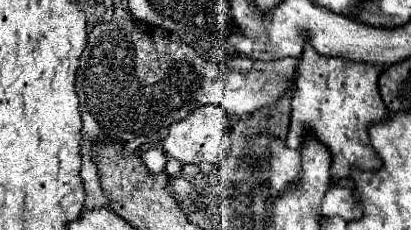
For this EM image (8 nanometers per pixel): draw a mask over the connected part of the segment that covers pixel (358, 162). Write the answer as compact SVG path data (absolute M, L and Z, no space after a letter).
M305 44L305 50L297 64L297 80L293 94L293 112L287 142L289 148L299 148L305 130L315 132L315 136L329 148L333 156L331 176L349 178L351 168L377 170L381 168L381 158L369 144L367 130L373 122L387 118L389 112L381 100L377 78L383 72L383 66L347 60L341 56L323 56Z

